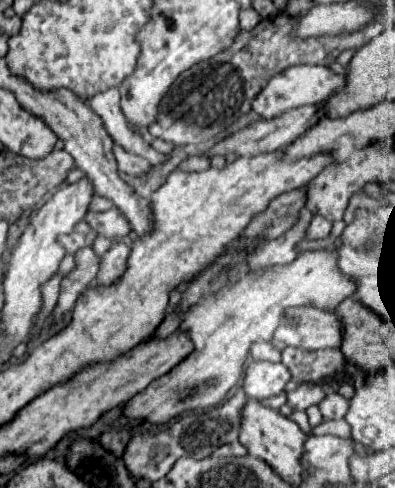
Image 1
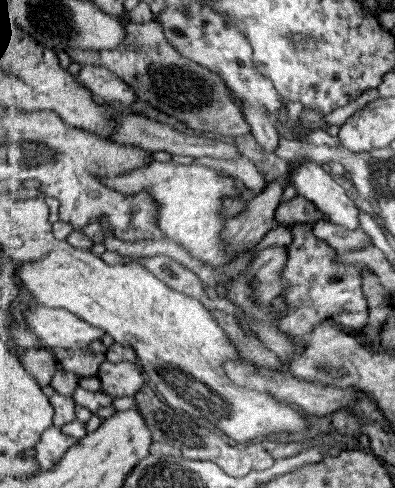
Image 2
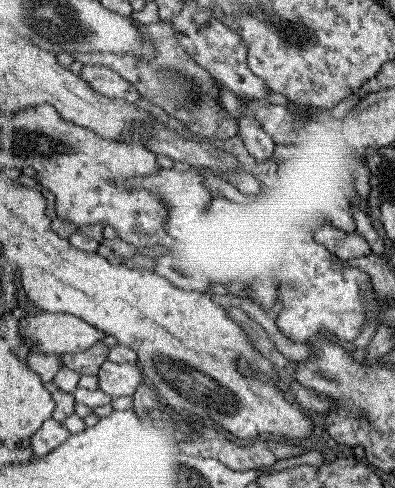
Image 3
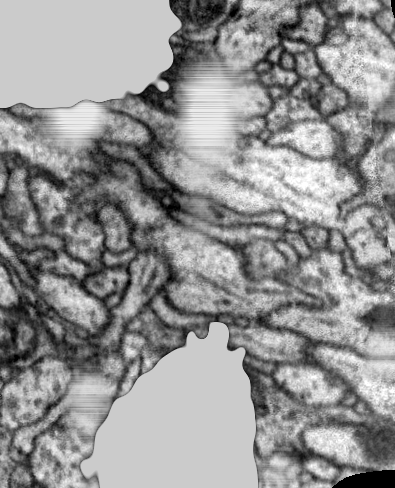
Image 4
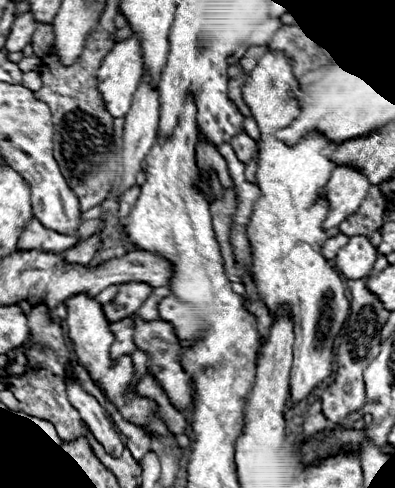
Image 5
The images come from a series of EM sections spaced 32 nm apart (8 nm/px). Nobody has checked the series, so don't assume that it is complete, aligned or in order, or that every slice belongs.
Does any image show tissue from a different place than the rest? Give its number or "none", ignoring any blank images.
none

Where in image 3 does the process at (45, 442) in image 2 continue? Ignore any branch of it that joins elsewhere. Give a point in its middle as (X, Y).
(50, 435)

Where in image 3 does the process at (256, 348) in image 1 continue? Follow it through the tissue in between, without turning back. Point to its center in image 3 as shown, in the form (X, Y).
(119, 354)

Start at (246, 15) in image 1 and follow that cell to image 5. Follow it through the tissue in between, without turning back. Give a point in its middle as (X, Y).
(32, 79)

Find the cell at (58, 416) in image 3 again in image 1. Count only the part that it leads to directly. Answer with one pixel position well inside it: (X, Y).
(334, 407)

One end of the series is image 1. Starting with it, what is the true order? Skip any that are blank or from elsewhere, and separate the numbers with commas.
1, 5, 4, 2, 3

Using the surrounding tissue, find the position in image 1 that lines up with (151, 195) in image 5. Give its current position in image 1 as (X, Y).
(209, 182)

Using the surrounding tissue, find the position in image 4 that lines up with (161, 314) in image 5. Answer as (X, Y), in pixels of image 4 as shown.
(107, 247)

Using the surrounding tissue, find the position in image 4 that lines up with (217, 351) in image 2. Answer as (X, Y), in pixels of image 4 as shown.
(153, 148)

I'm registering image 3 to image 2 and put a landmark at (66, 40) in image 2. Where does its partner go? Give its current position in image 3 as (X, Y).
(64, 40)

